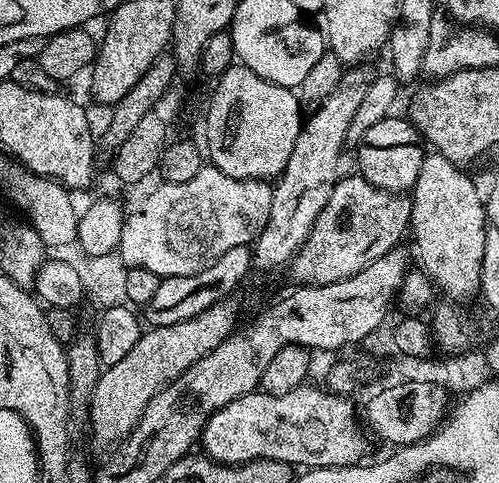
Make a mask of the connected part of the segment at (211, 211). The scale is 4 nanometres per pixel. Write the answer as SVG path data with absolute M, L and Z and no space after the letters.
M205 164L193 180L185 184L163 182L159 187L123 219L123 231L118 253L128 268L148 270L160 278L189 276L213 265L229 248L251 246L269 220L269 208L273 204L273 186L270 181L254 182L225 176L216 166Z

